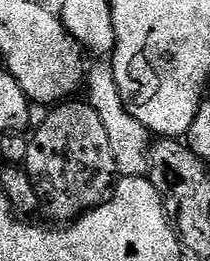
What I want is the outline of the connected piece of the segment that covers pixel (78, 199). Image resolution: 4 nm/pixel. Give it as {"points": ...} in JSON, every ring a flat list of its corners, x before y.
{"points":[[64,100,48,109,45,121,29,134,25,168,37,188,41,214,51,224,70,224,111,196,117,181,109,132,90,101]]}

